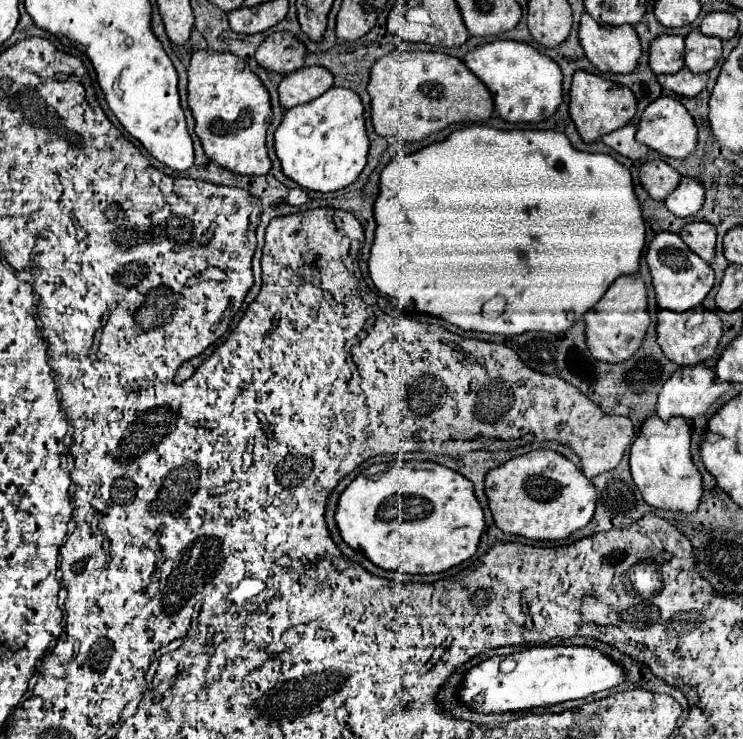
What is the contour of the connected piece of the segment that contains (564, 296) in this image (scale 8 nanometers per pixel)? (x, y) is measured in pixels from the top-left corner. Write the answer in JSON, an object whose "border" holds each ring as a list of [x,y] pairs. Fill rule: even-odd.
{"border":[[[470,125],[454,129],[444,141],[432,143],[416,153],[404,155],[398,153],[380,173],[380,195],[374,203],[374,241],[368,257],[368,271],[376,289],[384,295],[390,295],[400,301],[400,297],[412,301],[414,311],[446,319],[462,329],[480,331],[480,333],[498,333],[498,335],[522,335],[526,331],[546,331],[546,333],[564,333],[572,327],[584,313],[604,295],[608,285],[628,273],[636,273],[640,267],[640,253],[646,243],[644,221],[640,203],[634,195],[634,185],[630,171],[620,165],[614,157],[606,153],[584,153],[572,147],[568,137],[560,131],[534,131],[534,129],[514,129],[500,131],[484,125]],[[492,297],[504,297],[506,309],[500,317],[488,319],[482,315],[482,307]]]}

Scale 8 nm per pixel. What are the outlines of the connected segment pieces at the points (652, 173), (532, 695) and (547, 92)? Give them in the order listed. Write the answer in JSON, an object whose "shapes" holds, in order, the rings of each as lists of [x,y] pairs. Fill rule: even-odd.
{"shapes":[[[[660,159],[646,161],[640,167],[640,183],[646,193],[656,201],[664,201],[670,191],[676,189],[676,183],[680,183],[680,179],[682,175]]],[[[532,647],[512,655],[490,657],[472,667],[460,687],[458,701],[478,713],[516,713],[552,707],[624,683],[624,669],[592,647]]],[[[492,41],[466,53],[464,65],[480,77],[494,97],[494,109],[510,123],[538,123],[562,103],[562,71],[556,61],[520,41]]]]}

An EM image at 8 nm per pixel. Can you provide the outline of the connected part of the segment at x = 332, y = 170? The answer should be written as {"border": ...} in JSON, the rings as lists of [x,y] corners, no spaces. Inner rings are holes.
{"border":[[[330,87],[318,99],[288,109],[274,133],[274,149],[282,173],[300,187],[318,193],[348,187],[364,169],[368,155],[368,135],[360,97],[352,89]]]}

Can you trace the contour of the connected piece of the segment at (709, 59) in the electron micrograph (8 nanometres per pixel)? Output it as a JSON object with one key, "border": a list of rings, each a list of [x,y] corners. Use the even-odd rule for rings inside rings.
{"border":[[[690,31],[684,37],[684,65],[692,73],[710,71],[722,57],[722,41],[718,37],[704,35],[700,31]]]}

